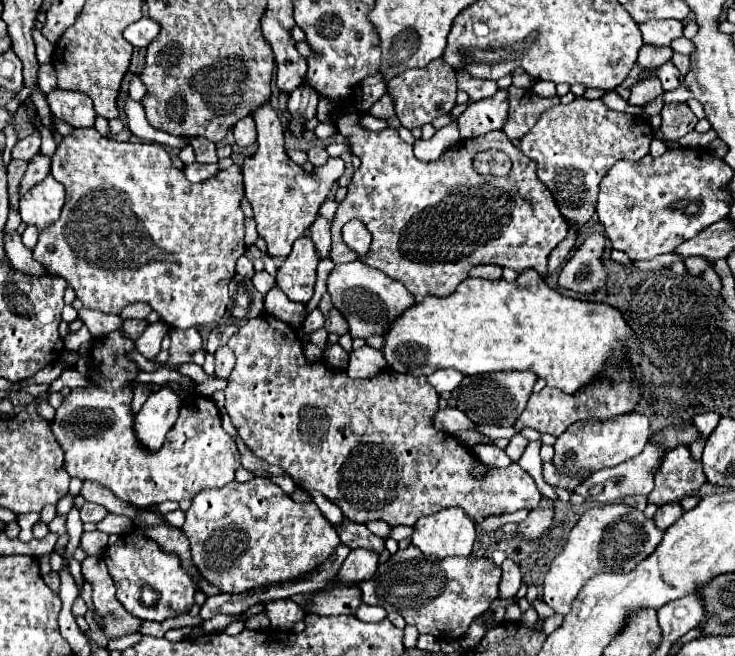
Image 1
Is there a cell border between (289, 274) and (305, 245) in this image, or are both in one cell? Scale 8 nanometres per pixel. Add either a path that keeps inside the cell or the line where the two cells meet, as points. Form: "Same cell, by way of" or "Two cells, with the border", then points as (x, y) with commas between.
Same cell, by way of (299, 264)

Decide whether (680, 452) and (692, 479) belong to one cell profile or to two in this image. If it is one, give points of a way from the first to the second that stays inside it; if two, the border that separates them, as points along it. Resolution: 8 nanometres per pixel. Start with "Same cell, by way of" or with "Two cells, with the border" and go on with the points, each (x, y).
Same cell, by way of (685, 466)

